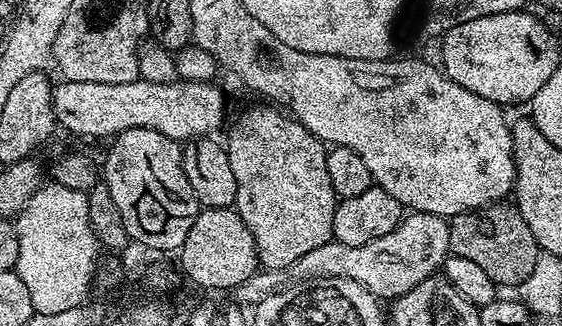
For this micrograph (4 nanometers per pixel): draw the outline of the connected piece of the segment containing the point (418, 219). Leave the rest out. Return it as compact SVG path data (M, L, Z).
M409 212L402 217L399 225L387 232L387 236L371 240L371 244L348 246L331 241L299 256L295 264L282 270L258 269L257 273L231 291L231 298L237 304L256 304L294 282L309 282L312 278L346 278L367 288L367 292L379 300L392 300L411 292L415 284L434 277L444 267L445 259L451 253L450 244L451 232L446 219L434 214Z

